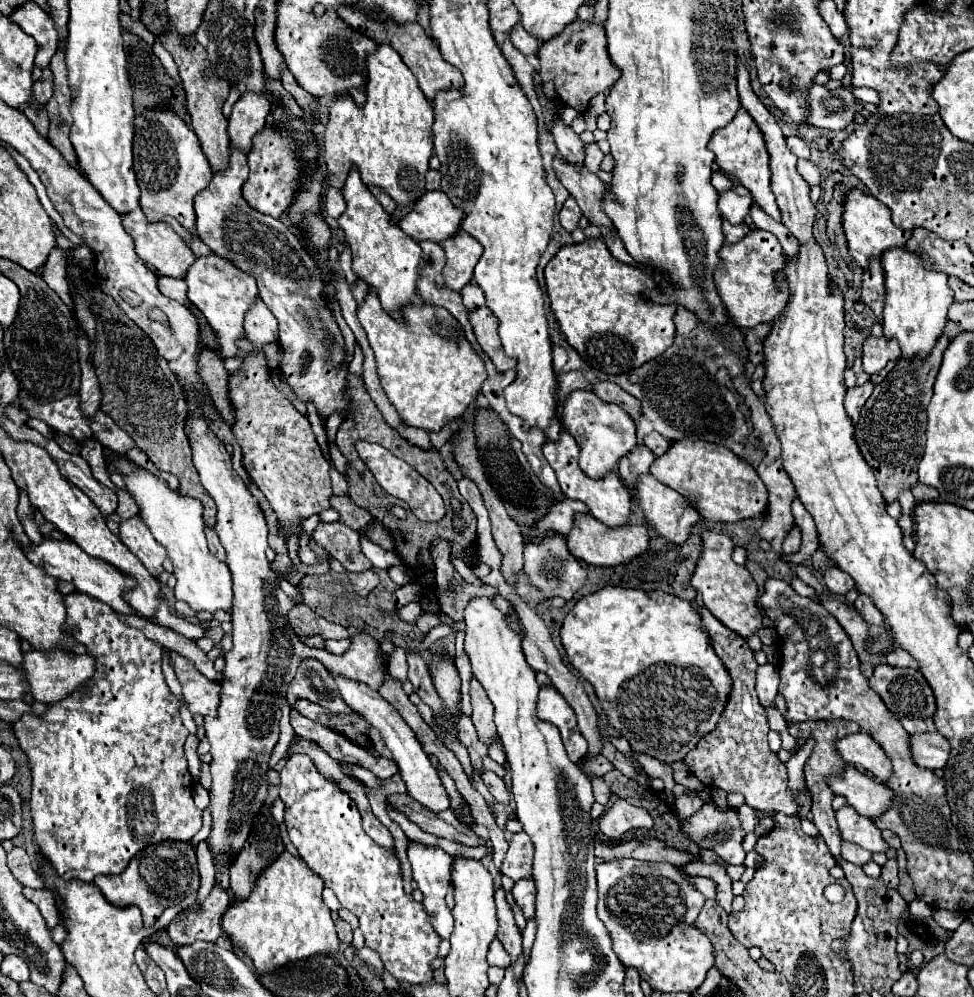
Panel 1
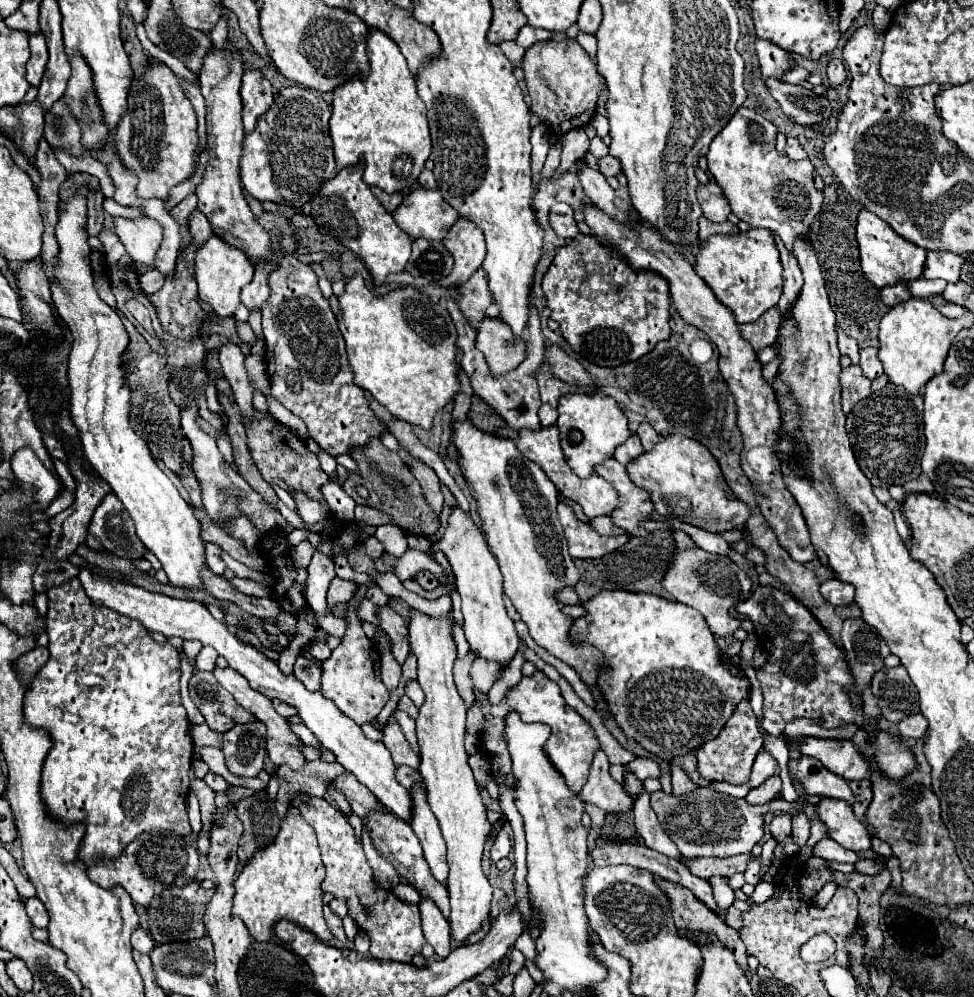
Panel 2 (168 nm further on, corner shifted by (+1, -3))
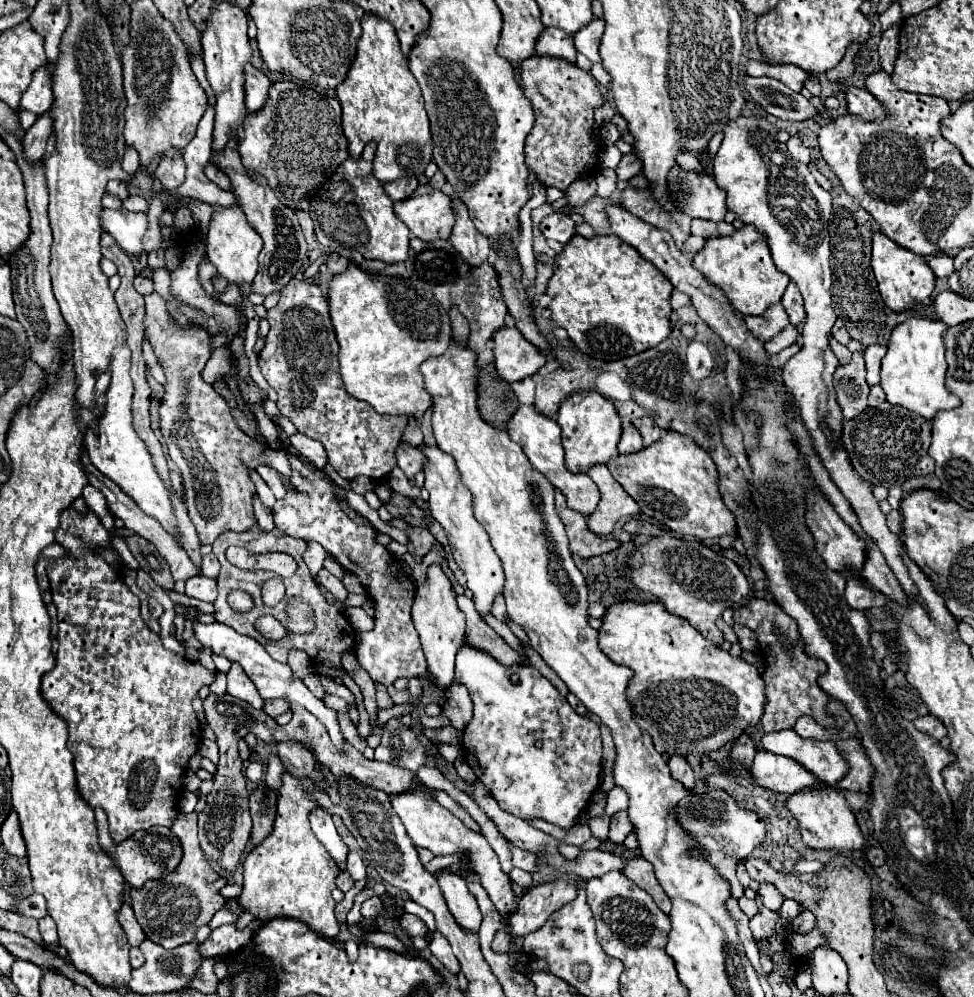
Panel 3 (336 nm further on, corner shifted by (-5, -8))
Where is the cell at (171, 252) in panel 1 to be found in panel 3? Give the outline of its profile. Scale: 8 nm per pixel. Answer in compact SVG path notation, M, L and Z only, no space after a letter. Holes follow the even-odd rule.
M105 208L101 212L101 228L107 230L129 256L143 254L143 238L149 228L147 214Z

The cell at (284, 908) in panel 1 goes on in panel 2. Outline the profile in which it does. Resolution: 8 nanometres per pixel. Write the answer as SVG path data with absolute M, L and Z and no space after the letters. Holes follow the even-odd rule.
M289 807L281 819L277 837L265 849L255 851L239 873L235 881L233 915L243 919L255 941L269 941L273 937L273 925L281 919L289 919L327 943L333 935L323 919L323 877L325 867L315 831L307 825L297 807Z

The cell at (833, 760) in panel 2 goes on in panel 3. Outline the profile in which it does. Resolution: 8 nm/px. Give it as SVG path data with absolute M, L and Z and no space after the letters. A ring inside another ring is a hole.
M779 730L771 734L763 734L761 744L767 752L783 754L787 758L797 760L829 786L835 786L841 780L841 776L849 772L849 764L841 760L835 742L801 738L793 730Z

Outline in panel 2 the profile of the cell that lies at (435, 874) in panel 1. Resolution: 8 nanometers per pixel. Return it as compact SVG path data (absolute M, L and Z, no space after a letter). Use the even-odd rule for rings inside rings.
M423 899L421 905L421 921L423 921L423 935L427 943L435 949L435 953L443 959L451 953L451 927L449 921L443 919L441 911L431 903L431 899Z

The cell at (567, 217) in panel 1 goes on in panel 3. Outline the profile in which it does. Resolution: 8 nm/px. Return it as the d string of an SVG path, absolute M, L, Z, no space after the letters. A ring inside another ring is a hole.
M553 212L553 214L549 214L541 222L541 232L545 234L545 238L559 240L561 244L567 244L577 234L575 232L575 222L565 212Z

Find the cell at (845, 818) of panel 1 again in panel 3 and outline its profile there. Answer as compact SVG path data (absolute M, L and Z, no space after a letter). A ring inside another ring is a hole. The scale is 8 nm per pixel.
M829 786L813 788L813 790L803 790L787 800L789 812L799 820L799 832L803 842L809 848L819 848L819 850L837 850L837 852L851 852L851 850L863 850L865 838L861 834L861 828L857 824L855 814L851 812L847 800Z

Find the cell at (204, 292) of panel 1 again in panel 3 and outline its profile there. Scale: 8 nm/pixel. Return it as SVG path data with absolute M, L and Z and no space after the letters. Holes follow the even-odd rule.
M215 206L215 214L207 232L207 258L217 268L217 276L213 276L213 286L217 294L223 294L231 284L243 286L251 284L253 276L259 270L257 254L263 246L261 236L247 224L245 214L239 208L219 208Z

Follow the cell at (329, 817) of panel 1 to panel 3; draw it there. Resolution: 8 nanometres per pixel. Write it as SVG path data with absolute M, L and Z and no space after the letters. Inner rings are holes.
M403 914L403 916L401 916L401 930L407 932L409 938L427 936L427 932L429 932L427 924L425 924L421 918L417 918L415 914Z

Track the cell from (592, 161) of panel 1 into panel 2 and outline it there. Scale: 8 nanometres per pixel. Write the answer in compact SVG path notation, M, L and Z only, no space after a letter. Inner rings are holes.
M611 155L599 159L599 167L601 167L601 173L603 173L605 177L609 177L609 175L619 175L619 173L621 173L621 163L619 163L619 159L615 159L615 157L611 157Z

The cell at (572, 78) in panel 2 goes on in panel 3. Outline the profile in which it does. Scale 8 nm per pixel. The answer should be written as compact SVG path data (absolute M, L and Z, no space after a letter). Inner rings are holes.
M531 56L521 62L523 92L535 110L535 124L525 142L527 166L547 186L567 190L573 180L587 178L599 168L599 140L589 134L593 110L603 104L595 78L561 58Z

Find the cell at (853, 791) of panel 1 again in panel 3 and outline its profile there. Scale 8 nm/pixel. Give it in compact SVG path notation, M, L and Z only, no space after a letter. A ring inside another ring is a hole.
M765 750L757 752L751 774L759 786L785 794L821 786L821 780L811 776L811 772L805 772L805 768L801 768L801 764L797 764L795 760L789 760L787 756L769 754Z

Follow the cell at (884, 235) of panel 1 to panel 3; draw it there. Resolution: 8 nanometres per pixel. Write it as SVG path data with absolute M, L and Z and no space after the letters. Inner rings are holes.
M875 232L873 234L873 256L871 256L871 266L877 278L877 286L879 292L883 296L883 302L899 312L899 310L907 310L913 304L931 304L931 294L935 288L935 276L929 268L929 264L925 262L923 256L917 256L915 252L909 252L907 248L901 248L899 244L895 244L893 240L889 240L887 236L883 236L883 232Z

